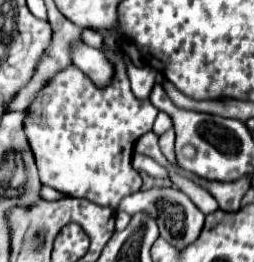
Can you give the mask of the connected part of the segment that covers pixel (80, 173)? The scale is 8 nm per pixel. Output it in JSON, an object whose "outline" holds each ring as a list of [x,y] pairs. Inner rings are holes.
{"outline":[[[104,37],[102,53],[114,67],[114,77],[106,87],[96,87],[90,77],[70,65],[36,93],[24,123],[24,135],[34,153],[42,185],[114,209],[118,209],[120,199],[142,187],[142,177],[132,167],[134,143],[152,129],[158,115],[150,99],[134,97],[120,43],[122,39]]]}

